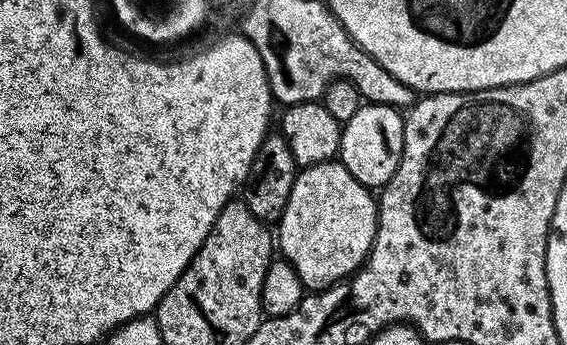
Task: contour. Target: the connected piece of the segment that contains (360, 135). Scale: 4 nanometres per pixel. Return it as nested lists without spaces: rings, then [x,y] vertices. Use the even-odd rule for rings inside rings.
[[[365,103],[344,123],[341,129],[341,150],[339,162],[365,187],[380,189],[399,169],[403,157],[403,133],[405,121],[402,112],[396,107]]]

